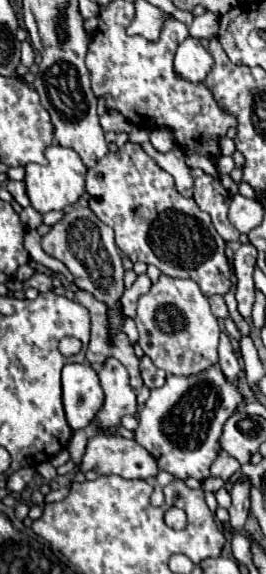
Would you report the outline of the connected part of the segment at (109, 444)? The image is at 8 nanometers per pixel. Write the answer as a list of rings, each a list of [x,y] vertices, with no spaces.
[[[95,433],[83,455],[83,471],[97,471],[99,475],[119,475],[125,479],[151,481],[159,473],[157,461],[137,441],[115,435]]]

